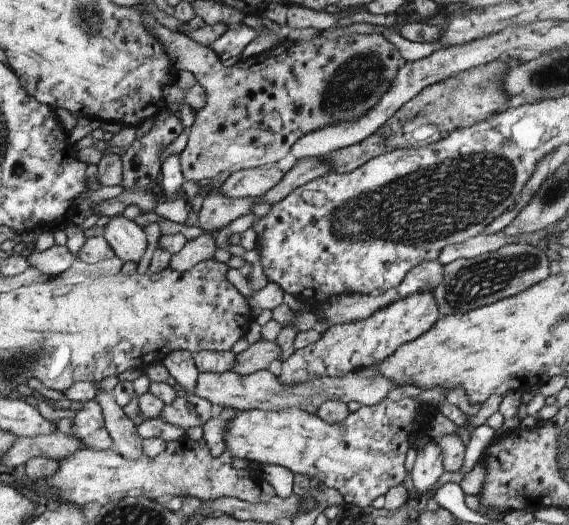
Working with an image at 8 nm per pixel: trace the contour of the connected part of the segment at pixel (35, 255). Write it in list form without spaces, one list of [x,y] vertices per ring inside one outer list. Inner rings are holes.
[[[54,245],[46,250],[35,248],[26,259],[30,267],[35,267],[48,277],[54,277],[71,268],[76,257],[69,251],[67,245]]]

